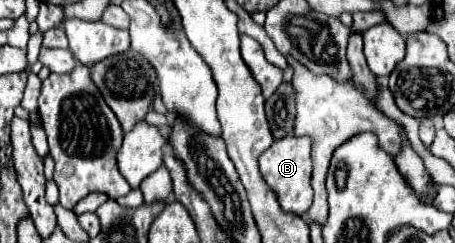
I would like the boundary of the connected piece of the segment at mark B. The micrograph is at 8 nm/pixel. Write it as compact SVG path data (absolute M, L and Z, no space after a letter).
M282 137L282 141L274 141L272 147L268 147L260 155L260 171L266 179L266 183L278 193L278 201L284 211L296 213L296 215L306 215L312 203L312 187L310 187L310 147L312 141L310 137Z

